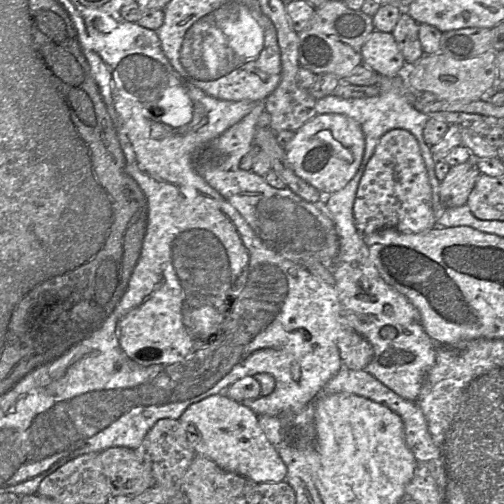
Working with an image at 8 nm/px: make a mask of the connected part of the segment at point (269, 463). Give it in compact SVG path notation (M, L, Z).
M225 394L212 395L190 405L179 421L196 456L209 459L221 469L255 483L285 481L287 467L262 430L259 416L240 402Z

